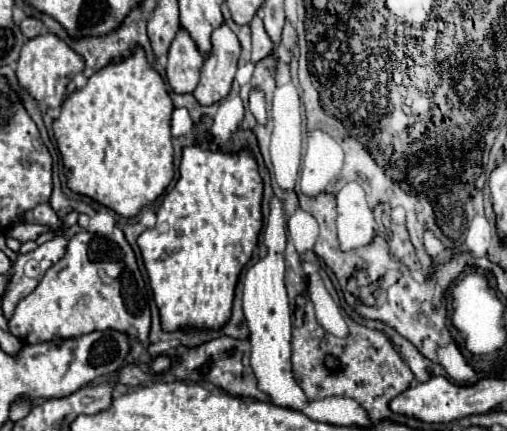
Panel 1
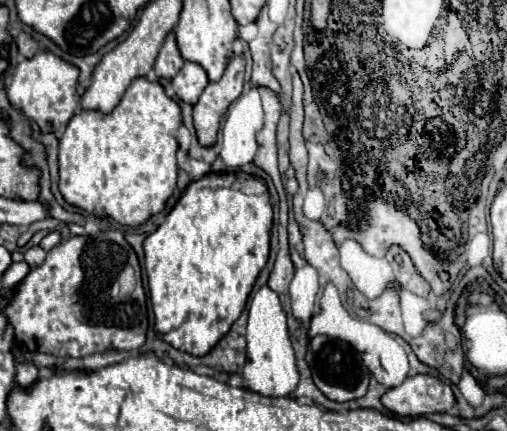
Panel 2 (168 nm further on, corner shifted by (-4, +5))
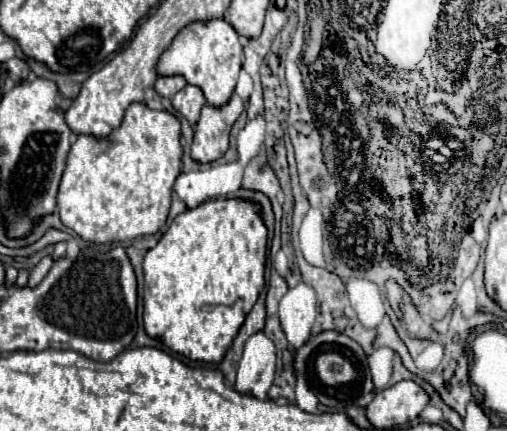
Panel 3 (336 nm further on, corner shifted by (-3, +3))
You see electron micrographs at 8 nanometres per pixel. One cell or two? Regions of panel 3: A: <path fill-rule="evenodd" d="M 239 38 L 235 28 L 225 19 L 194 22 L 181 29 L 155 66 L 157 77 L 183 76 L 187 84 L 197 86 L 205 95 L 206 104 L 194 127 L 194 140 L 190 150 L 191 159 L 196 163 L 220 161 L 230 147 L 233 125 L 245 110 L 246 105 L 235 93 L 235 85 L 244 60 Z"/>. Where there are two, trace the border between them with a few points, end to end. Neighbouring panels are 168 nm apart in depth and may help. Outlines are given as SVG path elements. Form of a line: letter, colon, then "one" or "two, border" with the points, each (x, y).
A: two, border (234, 92), (224, 105), (213, 107), (206, 104)

